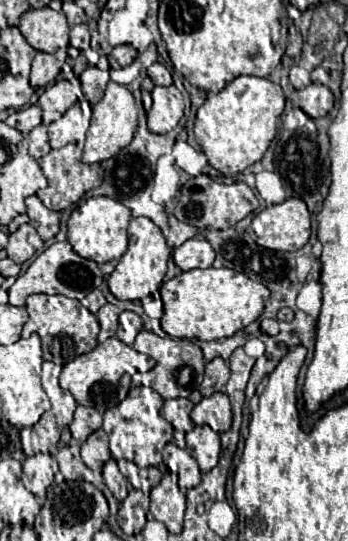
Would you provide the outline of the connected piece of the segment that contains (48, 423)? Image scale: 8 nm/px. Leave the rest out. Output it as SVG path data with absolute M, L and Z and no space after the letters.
M45 412L37 424L20 431L20 441L26 460L39 452L51 456L51 444L59 442L59 426L55 422L55 416L51 412Z

